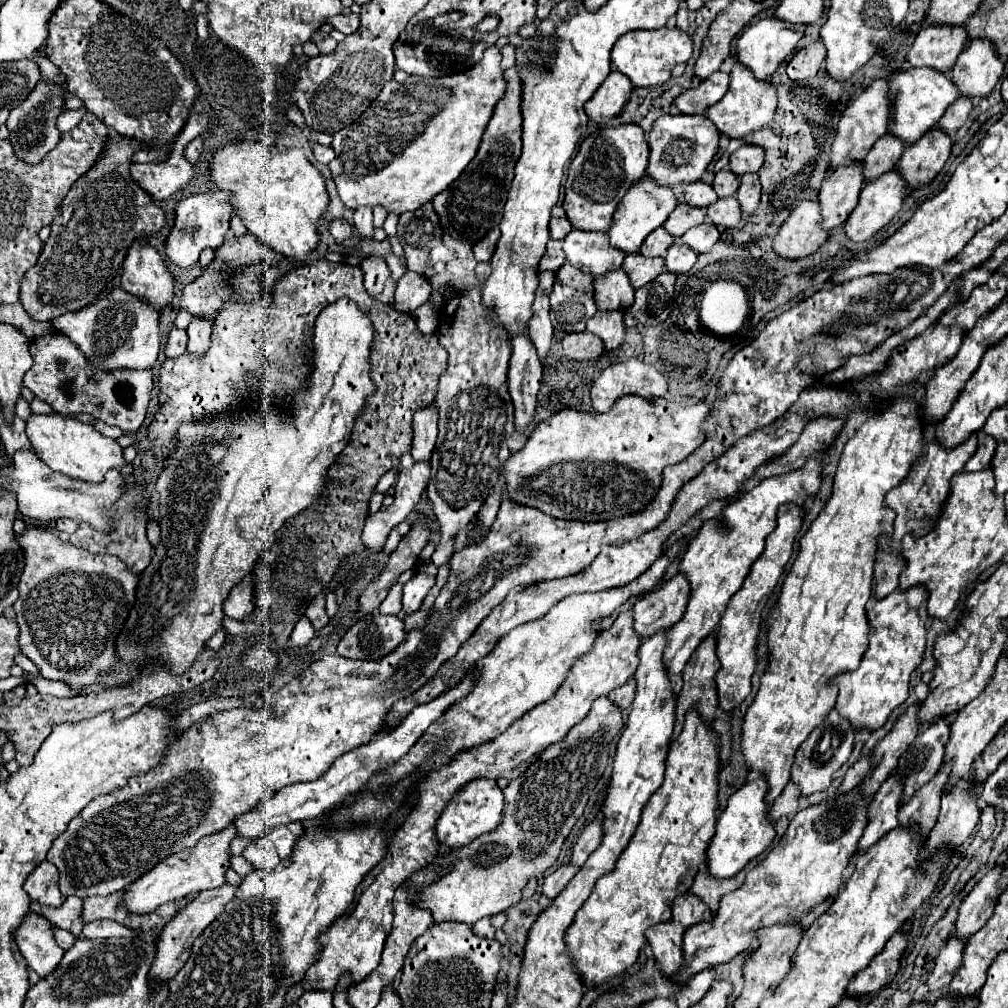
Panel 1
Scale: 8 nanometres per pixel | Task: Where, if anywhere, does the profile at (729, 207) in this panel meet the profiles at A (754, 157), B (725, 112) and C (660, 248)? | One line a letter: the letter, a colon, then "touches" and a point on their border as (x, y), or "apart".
A: apart
B: apart
C: apart

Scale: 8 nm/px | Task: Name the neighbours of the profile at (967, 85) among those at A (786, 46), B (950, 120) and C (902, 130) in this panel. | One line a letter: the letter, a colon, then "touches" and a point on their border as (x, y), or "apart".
A: apart
B: touches (967, 97)
C: touches (953, 83)

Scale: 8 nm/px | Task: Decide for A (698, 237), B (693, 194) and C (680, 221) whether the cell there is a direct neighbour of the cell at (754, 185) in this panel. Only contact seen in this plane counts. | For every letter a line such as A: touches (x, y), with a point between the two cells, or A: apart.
A: apart
B: apart
C: apart

